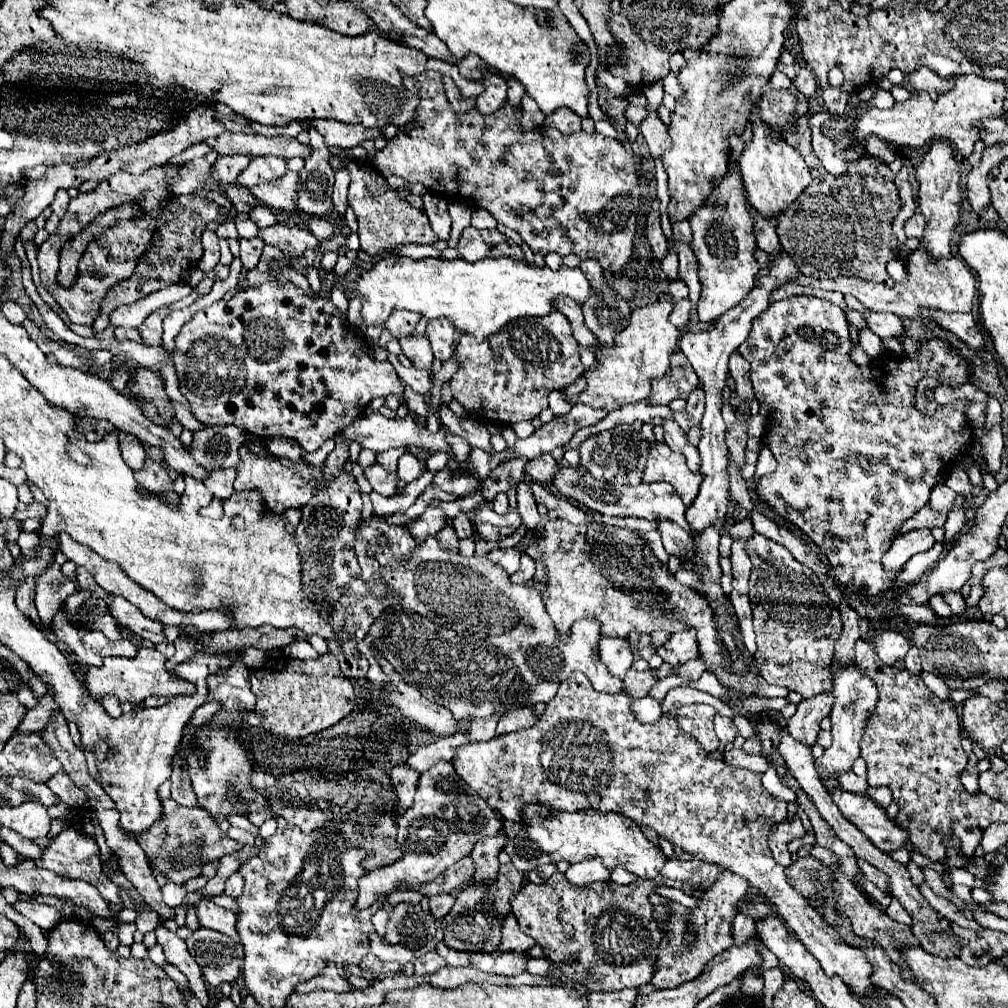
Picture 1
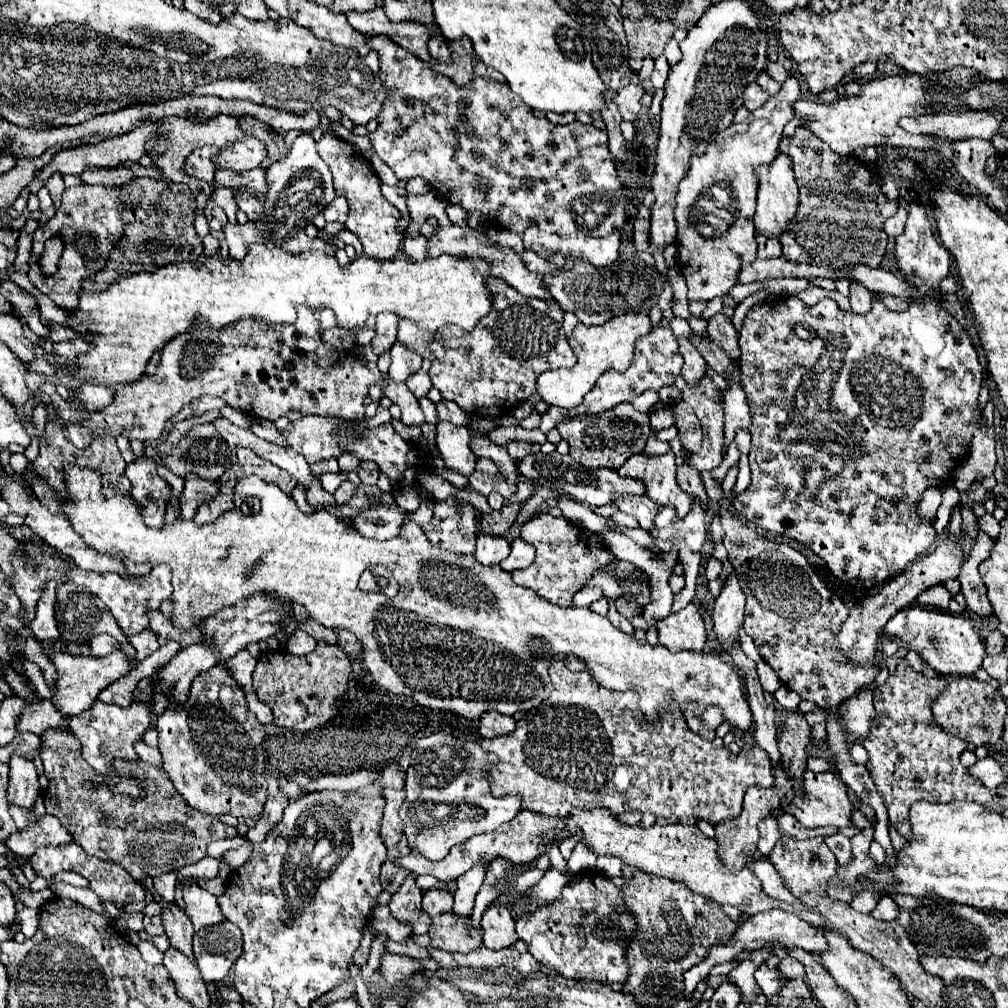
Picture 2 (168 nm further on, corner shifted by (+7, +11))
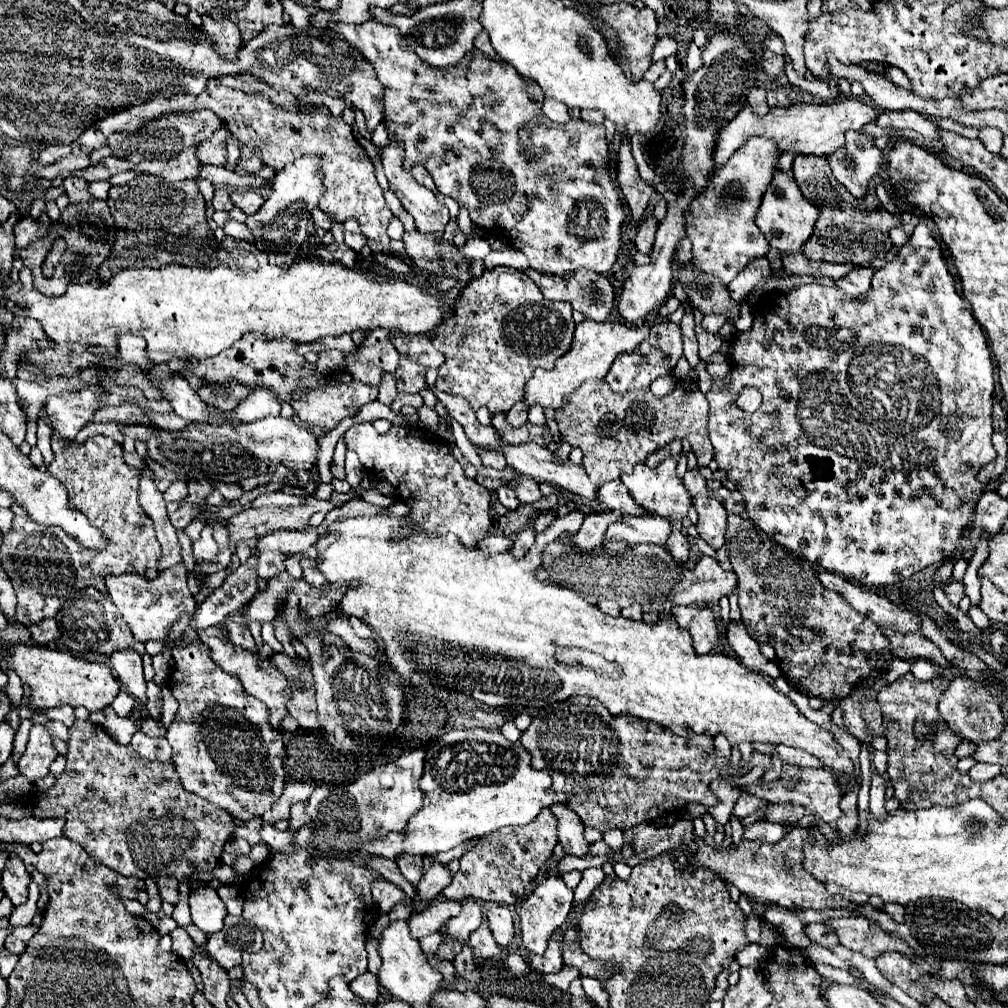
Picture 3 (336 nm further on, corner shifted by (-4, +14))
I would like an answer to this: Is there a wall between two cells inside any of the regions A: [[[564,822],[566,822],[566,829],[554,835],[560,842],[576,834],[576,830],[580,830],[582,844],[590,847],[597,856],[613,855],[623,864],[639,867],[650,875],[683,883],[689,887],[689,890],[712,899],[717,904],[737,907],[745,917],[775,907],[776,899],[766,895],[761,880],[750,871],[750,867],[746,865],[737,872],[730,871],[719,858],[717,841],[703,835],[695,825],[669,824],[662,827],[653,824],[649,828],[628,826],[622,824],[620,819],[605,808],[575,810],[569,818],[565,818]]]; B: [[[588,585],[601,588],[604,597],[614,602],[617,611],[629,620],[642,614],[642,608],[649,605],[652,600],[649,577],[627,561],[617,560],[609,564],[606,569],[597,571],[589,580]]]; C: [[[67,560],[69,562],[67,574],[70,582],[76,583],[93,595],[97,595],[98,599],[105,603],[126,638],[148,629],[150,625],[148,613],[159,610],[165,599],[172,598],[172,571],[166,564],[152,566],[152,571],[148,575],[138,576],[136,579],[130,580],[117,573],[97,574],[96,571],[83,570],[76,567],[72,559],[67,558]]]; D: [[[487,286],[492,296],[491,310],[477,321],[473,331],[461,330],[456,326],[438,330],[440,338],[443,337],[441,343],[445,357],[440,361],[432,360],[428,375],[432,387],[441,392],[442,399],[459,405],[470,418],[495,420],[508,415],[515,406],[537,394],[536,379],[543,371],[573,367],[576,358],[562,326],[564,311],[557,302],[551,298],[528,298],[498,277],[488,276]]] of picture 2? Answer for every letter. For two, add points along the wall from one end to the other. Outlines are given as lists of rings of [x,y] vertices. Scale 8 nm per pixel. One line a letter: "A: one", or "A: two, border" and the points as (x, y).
A: one
B: two, border (614, 602), (619, 597), (622, 597), (633, 601), (641, 608)
C: one
D: one

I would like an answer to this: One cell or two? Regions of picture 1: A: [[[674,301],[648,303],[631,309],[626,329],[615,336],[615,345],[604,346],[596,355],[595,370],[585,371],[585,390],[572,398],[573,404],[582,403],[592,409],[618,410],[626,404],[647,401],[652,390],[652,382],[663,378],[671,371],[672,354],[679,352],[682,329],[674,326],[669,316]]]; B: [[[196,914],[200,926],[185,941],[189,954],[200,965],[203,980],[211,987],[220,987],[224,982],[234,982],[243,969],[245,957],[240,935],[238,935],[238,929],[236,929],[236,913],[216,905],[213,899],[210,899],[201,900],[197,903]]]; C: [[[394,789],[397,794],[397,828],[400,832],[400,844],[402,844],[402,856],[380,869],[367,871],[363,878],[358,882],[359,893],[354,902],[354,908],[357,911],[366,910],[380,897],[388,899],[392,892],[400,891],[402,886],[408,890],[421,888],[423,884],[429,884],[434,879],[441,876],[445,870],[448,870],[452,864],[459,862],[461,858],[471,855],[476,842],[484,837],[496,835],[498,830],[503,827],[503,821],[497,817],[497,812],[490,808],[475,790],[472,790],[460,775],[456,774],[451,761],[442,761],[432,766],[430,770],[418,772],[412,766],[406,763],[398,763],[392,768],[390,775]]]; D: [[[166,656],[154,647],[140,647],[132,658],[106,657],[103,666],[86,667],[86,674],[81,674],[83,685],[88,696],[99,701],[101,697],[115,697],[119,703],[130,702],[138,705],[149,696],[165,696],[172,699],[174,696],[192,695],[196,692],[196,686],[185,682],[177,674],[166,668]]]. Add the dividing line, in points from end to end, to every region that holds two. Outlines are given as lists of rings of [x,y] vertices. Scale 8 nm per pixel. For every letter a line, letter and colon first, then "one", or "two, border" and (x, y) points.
A: one
B: two, border (200, 926), (216, 929), (240, 942)
C: two, border (421, 773), (418, 777), (418, 783), (411, 804), (399, 815)
D: one

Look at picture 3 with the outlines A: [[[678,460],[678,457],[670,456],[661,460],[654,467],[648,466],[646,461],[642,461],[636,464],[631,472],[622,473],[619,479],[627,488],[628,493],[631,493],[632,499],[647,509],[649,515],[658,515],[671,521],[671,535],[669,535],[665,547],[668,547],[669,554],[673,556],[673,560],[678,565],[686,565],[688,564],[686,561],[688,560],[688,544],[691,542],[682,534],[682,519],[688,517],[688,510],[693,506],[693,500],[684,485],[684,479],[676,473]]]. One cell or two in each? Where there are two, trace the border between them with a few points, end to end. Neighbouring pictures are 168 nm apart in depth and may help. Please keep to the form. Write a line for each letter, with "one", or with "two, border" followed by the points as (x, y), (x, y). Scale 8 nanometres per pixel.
A: one

